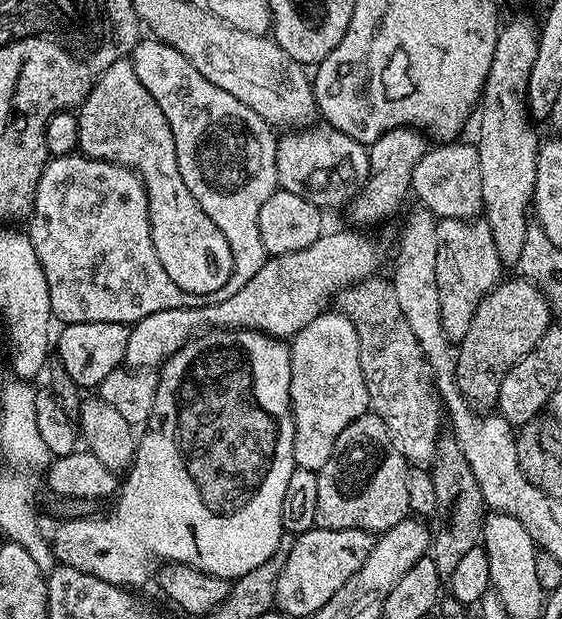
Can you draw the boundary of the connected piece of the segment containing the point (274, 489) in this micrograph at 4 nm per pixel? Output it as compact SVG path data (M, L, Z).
M211 329L197 337L191 337L175 351L167 361L162 362L158 373L158 390L156 403L152 405L152 415L146 421L144 432L137 442L134 461L120 485L118 502L107 517L91 515L74 520L63 520L59 529L52 533L54 560L57 564L76 567L76 571L88 571L96 579L104 579L113 585L134 587L142 585L155 576L160 560L176 564L190 565L192 568L206 572L208 575L237 579L248 575L255 567L260 567L276 551L284 535L282 527L282 508L284 507L284 490L288 488L288 479L295 469L294 464L294 416L290 410L290 346L285 340L270 337L257 329Z

